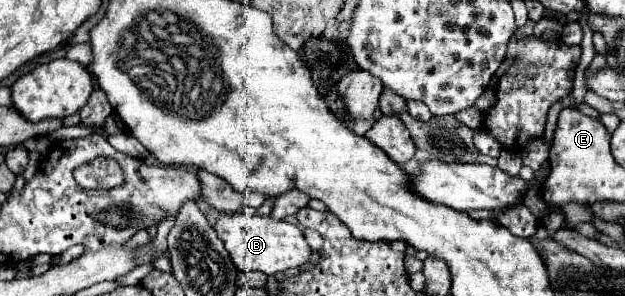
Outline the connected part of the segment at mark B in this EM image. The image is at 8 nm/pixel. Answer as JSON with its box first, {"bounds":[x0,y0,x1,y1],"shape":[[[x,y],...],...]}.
{"bounds":[215,213,311,275],"shape":[[[223,213],[217,219],[215,231],[225,243],[231,259],[241,271],[263,271],[273,275],[277,271],[299,269],[311,261],[311,247],[305,241],[301,229],[289,221],[277,221],[271,217],[259,217],[255,213]]]}

